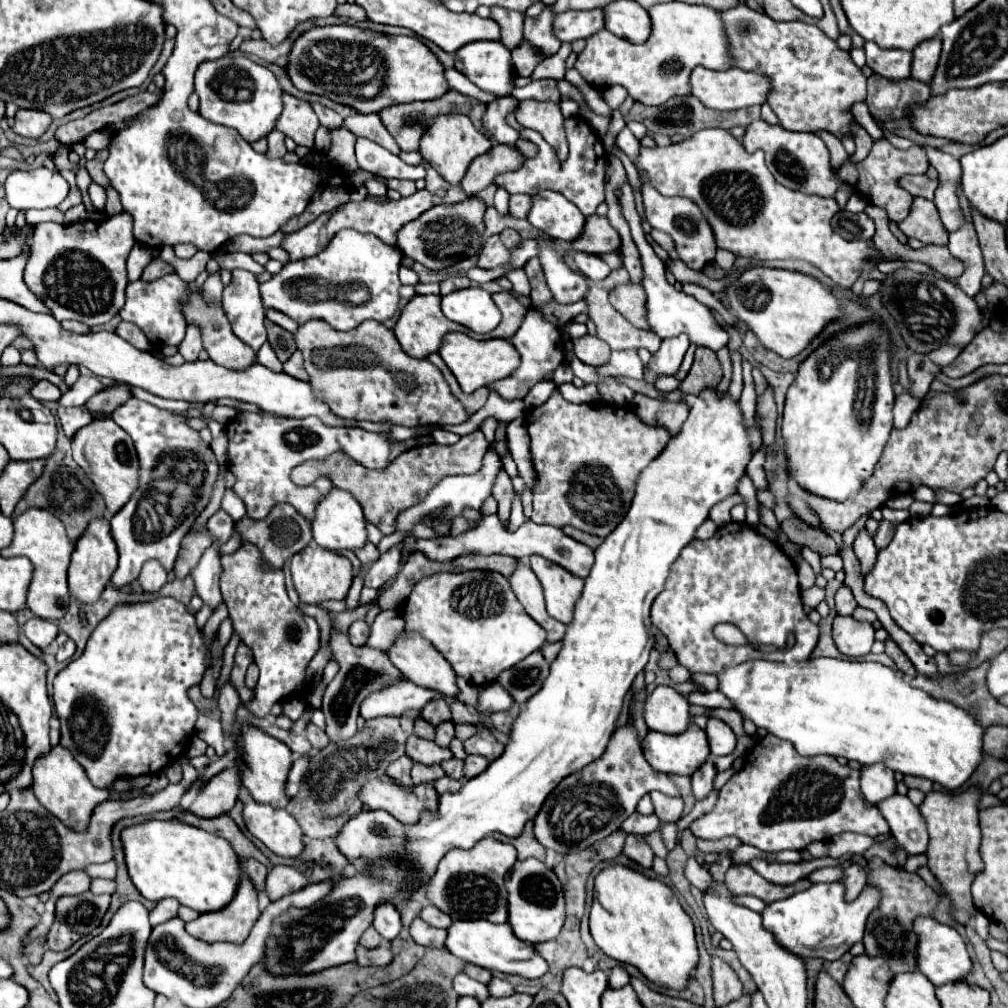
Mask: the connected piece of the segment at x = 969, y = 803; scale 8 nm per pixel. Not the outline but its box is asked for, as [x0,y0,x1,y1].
[920,788,984,926]

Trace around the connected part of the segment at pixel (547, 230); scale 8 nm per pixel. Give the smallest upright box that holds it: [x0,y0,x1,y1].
[528,190,584,240]

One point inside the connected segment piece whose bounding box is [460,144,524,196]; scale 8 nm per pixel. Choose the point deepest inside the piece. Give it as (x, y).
(500, 159)

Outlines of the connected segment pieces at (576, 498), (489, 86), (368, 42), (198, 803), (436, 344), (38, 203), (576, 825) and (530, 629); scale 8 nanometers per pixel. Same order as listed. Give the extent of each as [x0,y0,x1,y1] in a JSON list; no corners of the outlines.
[[528,390,670,538],[454,40,514,96],[286,26,448,114],[188,768,240,818],[392,296,466,358],[6,168,70,210],[534,724,680,854],[402,570,546,686]]

